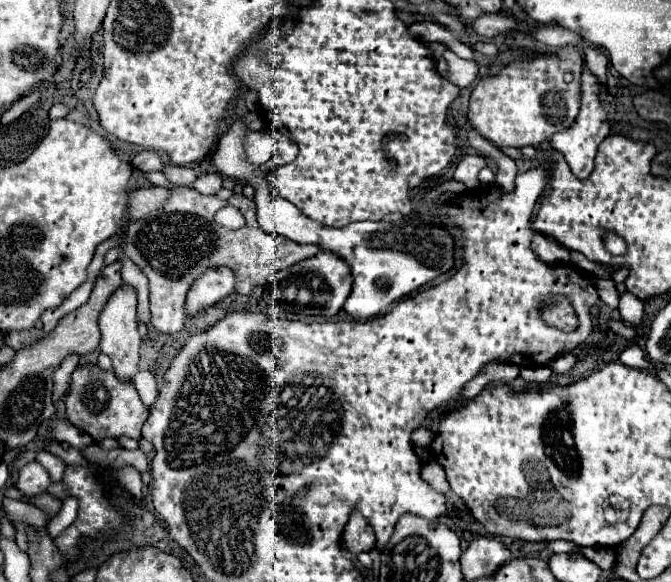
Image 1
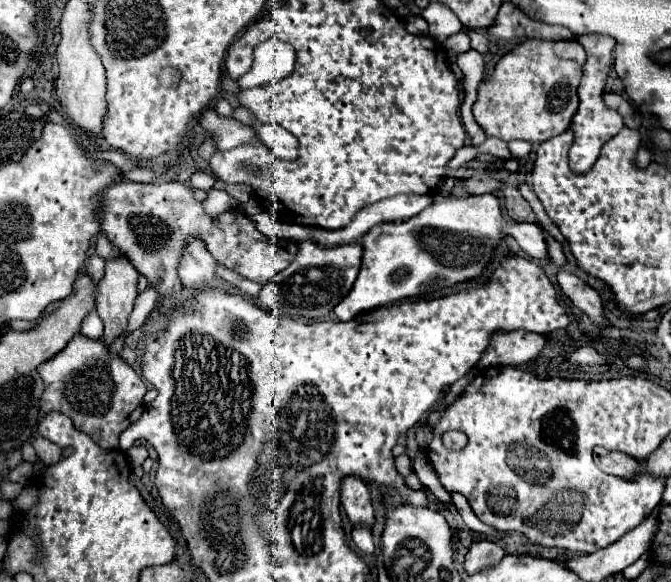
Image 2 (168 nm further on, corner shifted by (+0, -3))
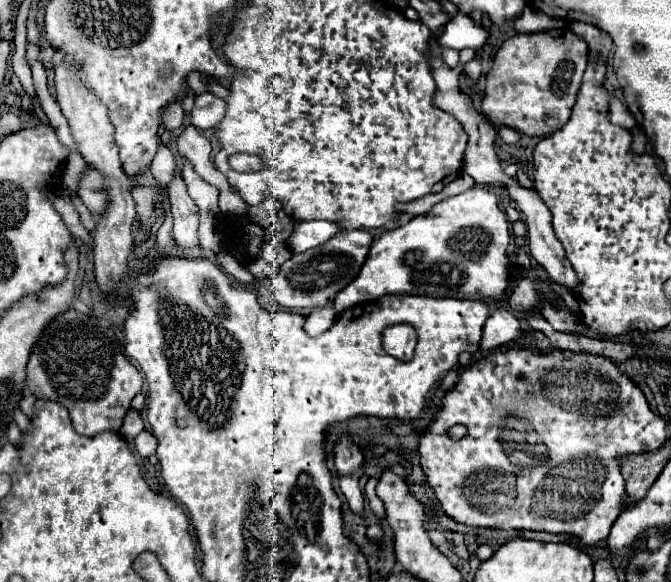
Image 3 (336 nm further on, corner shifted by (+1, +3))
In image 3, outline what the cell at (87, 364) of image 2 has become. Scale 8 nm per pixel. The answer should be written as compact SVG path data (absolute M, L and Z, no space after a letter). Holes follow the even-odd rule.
M66 310L46 326L26 364L30 392L36 398L50 398L66 406L76 432L82 436L120 430L132 398L142 390L142 376L124 356L118 338L106 330L96 330L94 322L100 320L92 314Z

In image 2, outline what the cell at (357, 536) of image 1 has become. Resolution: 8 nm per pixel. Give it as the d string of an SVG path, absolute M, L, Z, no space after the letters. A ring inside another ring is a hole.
M347 476L343 480L341 488L341 504L347 512L347 518L351 520L353 526L373 526L373 506L371 506L371 496L367 486L355 478Z

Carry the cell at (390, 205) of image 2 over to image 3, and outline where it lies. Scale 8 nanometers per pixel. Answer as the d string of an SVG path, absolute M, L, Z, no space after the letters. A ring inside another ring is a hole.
M296 222L294 232L288 238L290 252L300 254L310 248L316 248L322 242L330 240L336 232L340 232L340 228L332 222Z

